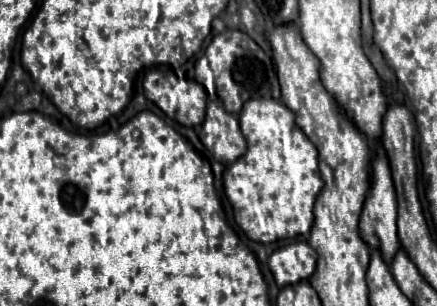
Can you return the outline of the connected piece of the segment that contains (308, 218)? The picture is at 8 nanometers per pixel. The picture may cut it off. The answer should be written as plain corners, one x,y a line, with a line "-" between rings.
256,98
246,102
246,106
240,112
240,128
248,142
248,152
224,172
224,192
234,208
236,224
244,230
244,234
250,240
262,242
262,244
306,236
314,222
316,198
324,188
324,182
318,170
316,146
294,124
294,114
284,104
270,98

